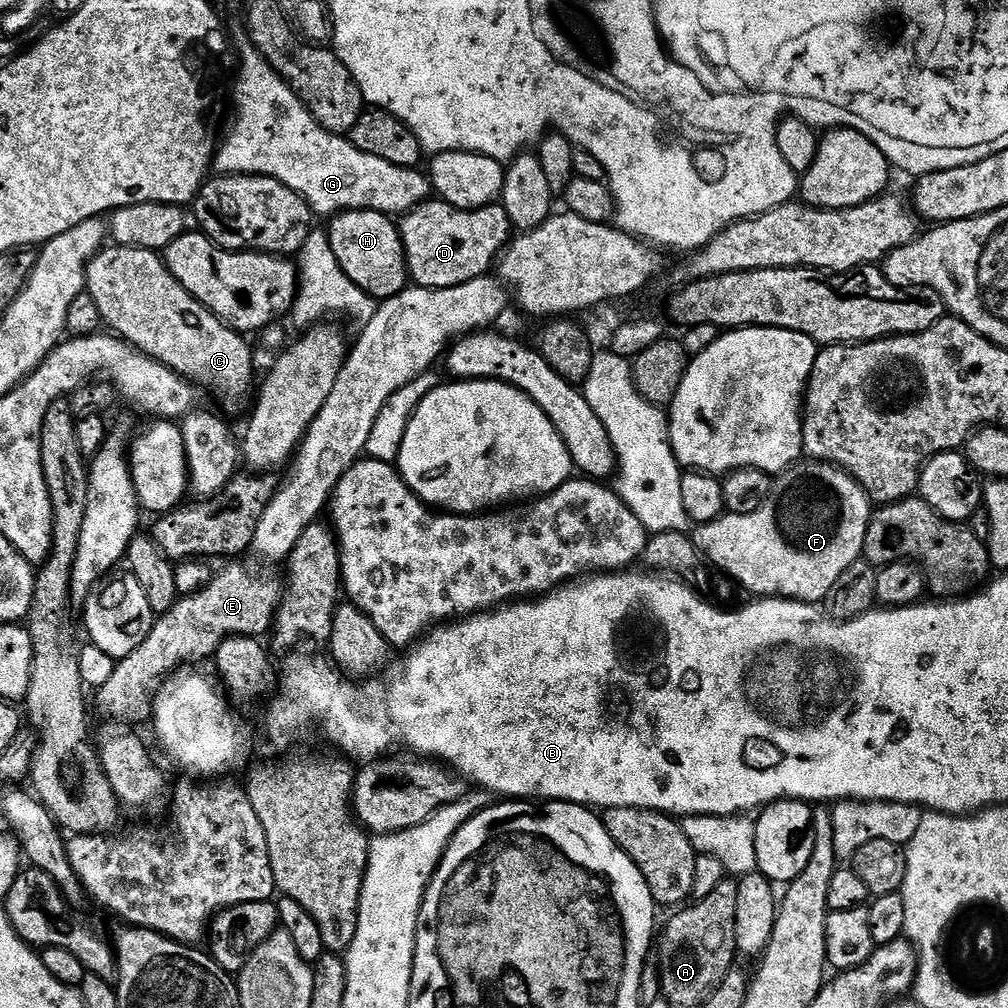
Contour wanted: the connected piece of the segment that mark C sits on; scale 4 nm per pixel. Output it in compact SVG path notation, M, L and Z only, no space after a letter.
M105 246L88 264L86 281L87 295L92 296L100 311L100 319L121 340L137 348L152 360L162 362L185 380L201 389L216 392L220 400L228 404L240 404L248 395L253 395L252 379L256 376L256 364L252 361L252 348L241 333L224 324L206 306L202 306L174 278L168 265L157 253L145 248L122 248Z

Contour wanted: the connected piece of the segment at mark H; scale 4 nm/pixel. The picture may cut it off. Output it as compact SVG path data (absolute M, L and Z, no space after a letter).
M368 209L341 212L329 224L326 231L334 256L342 266L343 273L362 291L381 302L409 285L408 264L405 262L400 230L387 213Z

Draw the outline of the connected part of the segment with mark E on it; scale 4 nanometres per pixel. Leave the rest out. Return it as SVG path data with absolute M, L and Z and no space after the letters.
M240 562L225 563L228 565L203 588L181 595L173 608L153 623L146 642L134 654L119 660L110 682L95 693L104 718L127 726L137 726L143 720L145 723L151 717L156 696L183 664L215 657L219 644L229 636L264 638L273 631L276 611L286 595L285 585L268 572L251 572L246 565L236 563Z

